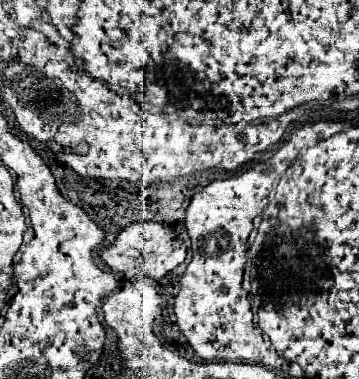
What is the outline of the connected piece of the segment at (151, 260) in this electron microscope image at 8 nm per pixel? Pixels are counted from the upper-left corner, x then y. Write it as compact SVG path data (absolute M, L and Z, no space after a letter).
M143 221L143 223L131 223L127 225L117 241L113 243L113 247L105 249L101 253L101 259L113 269L113 271L121 271L127 279L133 277L151 277L151 279L161 279L165 277L169 271L173 271L177 265L183 263L185 259L185 243L179 239L177 243L177 235L155 221Z

